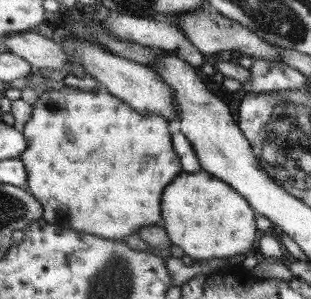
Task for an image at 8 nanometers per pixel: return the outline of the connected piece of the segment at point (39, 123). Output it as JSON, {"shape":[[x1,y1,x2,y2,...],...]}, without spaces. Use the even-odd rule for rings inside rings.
{"shape":[[65,85,59,90,40,92,32,116,21,131,28,140,28,148,19,158,27,171,27,191,43,205,43,218,49,224,123,240,161,220,161,194,181,174,180,157,171,144,167,118,142,116,104,89,86,91]]}

